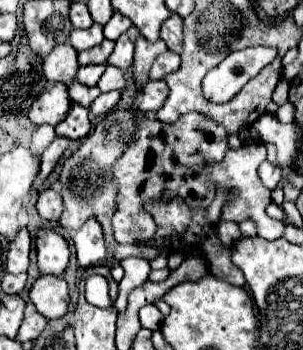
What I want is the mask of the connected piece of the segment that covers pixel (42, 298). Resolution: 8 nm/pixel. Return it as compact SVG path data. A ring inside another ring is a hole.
M40 276L32 290L30 290L30 300L34 302L36 310L44 314L48 320L62 318L68 312L68 284L60 276Z

